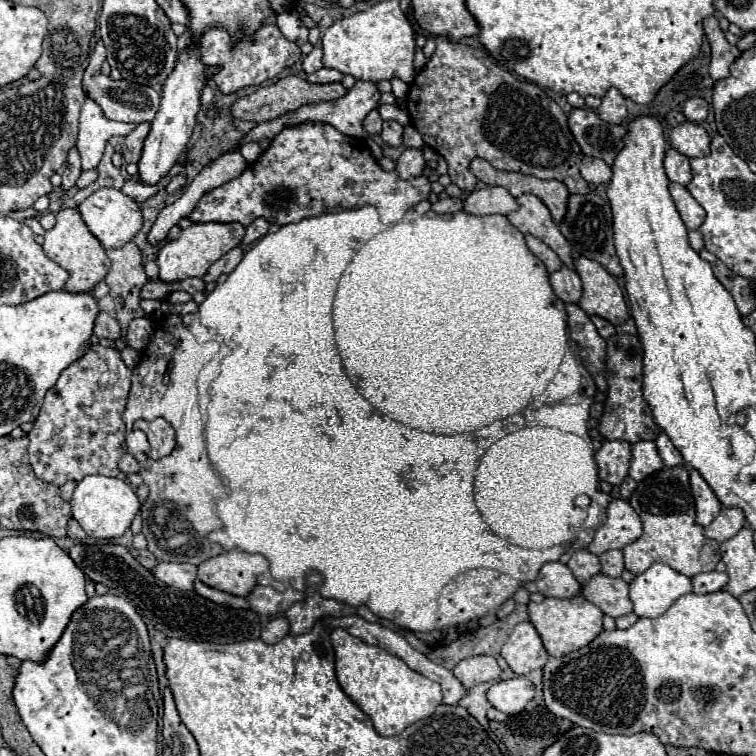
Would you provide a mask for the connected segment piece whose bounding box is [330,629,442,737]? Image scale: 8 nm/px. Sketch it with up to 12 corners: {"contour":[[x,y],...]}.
{"contour":[[330,633],[336,677],[382,737],[442,703],[400,657]]}

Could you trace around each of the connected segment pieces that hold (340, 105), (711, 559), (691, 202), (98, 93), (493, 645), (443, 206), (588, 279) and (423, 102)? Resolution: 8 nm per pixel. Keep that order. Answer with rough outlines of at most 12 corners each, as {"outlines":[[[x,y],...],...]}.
{"outlines":[[[370,81],[336,101],[302,105],[258,123],[240,145],[274,139],[284,127],[330,123],[348,137],[368,137],[362,119],[378,107]],[[664,467],[628,499],[644,533],[626,569],[694,577],[720,547],[696,523],[686,467]],[[670,183],[670,195],[686,229],[698,229],[706,217],[684,185]],[[102,39],[90,55],[84,91],[104,115],[124,123],[156,117],[160,95],[102,75]],[[516,605],[506,619],[438,645],[428,657],[454,669],[466,657],[498,657],[504,637],[528,619]],[[446,197],[432,205],[440,215],[458,213],[464,207],[462,199]],[[592,259],[574,265],[578,305],[612,325],[630,311],[616,279]],[[438,37],[406,109],[452,183],[470,161],[590,193],[566,113]]]}

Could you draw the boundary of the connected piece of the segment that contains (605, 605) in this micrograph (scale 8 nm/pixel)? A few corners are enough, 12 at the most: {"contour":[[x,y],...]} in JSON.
{"contour":[[602,573],[582,595],[614,619],[634,611],[628,583]]}

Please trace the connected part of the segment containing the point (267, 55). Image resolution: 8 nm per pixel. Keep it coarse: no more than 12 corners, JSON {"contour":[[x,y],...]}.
{"contour":[[276,25],[230,47],[224,29],[202,37],[202,61],[222,93],[260,85],[300,59]]}

